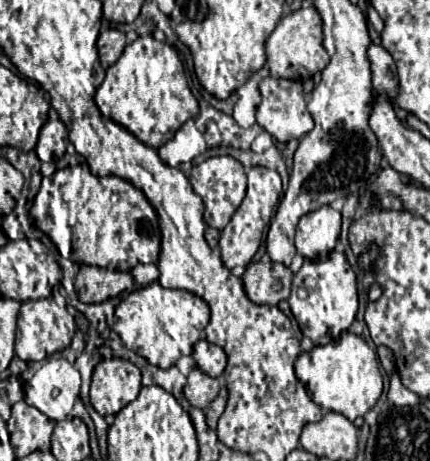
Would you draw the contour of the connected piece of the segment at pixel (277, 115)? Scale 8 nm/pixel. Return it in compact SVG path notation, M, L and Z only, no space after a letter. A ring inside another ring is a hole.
M267 77L261 83L261 103L257 107L257 123L269 131L277 141L287 143L289 139L299 139L303 137L307 131L311 131L313 123L311 123L311 115L307 111L307 103L305 103L305 95L303 95L303 87L299 81L291 81L291 79L273 79Z

